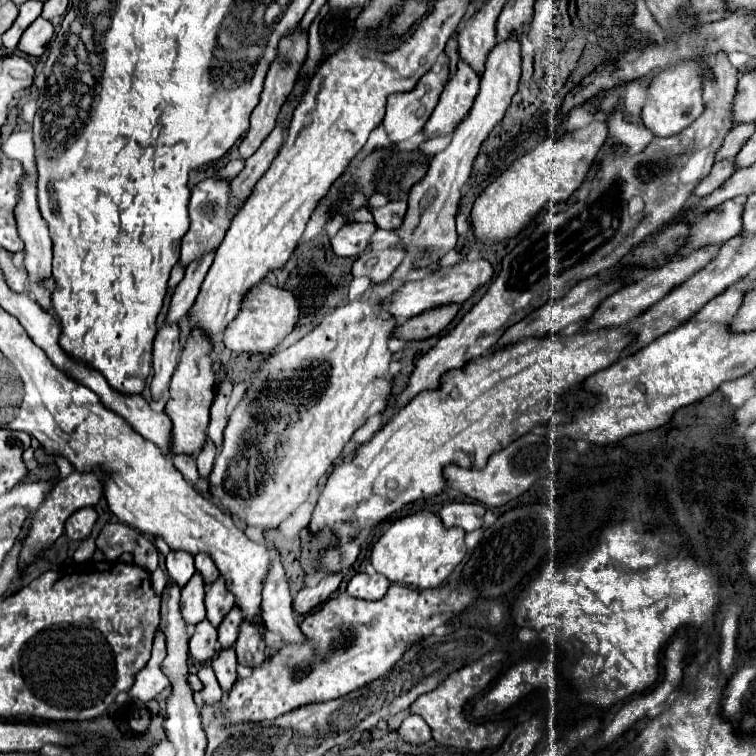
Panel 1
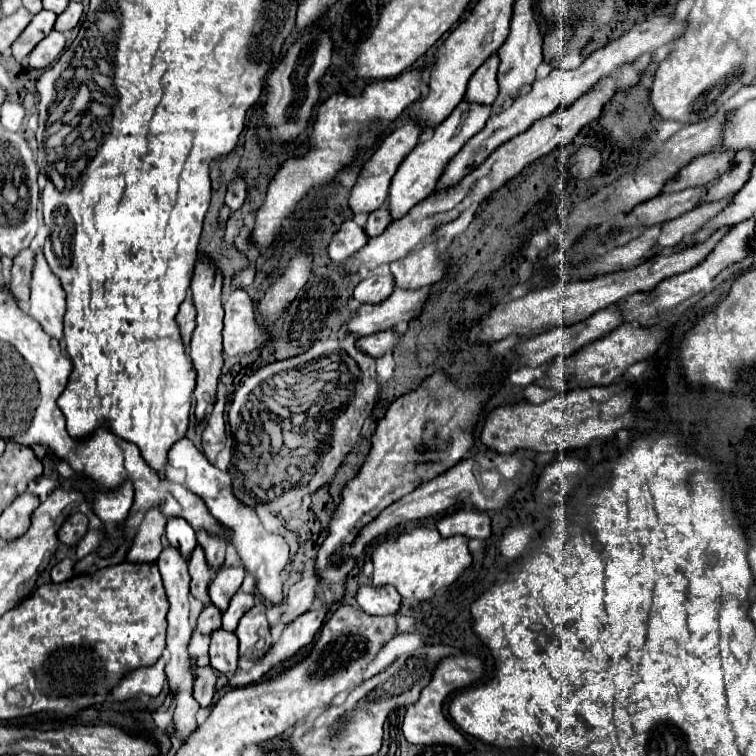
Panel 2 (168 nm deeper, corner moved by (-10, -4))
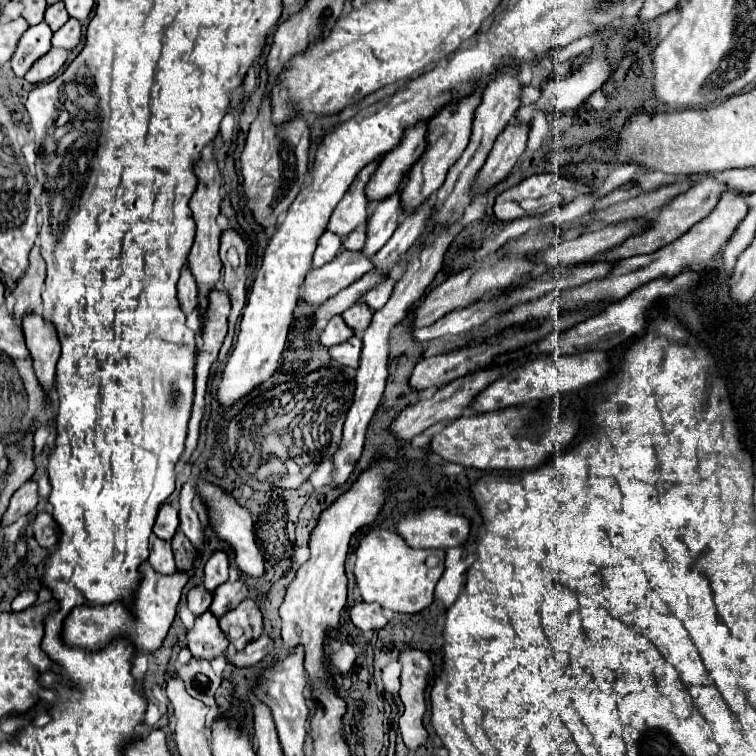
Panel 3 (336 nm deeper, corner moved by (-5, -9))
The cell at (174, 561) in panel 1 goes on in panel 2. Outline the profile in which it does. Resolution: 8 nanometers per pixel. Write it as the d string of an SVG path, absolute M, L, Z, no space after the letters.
M170 518L166 522L166 538L168 542L180 550L180 554L184 558L190 558L194 546L196 546L196 536L192 526L188 526L188 522L184 522L184 518Z

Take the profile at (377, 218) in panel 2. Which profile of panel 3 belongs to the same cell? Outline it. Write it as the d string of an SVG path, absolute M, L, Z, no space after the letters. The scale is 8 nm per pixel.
M359 227L359 229L355 229L351 235L347 235L343 239L343 247L351 249L351 251L359 251L359 249L363 249L365 241L367 241L367 229Z

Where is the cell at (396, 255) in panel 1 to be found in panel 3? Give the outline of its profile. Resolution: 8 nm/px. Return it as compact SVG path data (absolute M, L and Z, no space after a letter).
M355 303L355 305L351 305L351 307L343 313L343 319L345 319L345 323L347 323L349 327L355 329L357 335L361 335L361 333L369 327L369 323L371 323L371 319L373 319L373 311L371 311L371 307L367 307L365 303Z

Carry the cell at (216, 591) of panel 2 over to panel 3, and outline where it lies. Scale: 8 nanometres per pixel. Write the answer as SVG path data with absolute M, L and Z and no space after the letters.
M217 551L217 553L213 553L213 557L205 565L203 587L213 595L215 589L227 581L229 581L229 561L223 551Z

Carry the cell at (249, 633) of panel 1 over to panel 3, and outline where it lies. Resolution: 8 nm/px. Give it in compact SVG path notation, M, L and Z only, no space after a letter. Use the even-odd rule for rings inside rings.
M245 599L239 607L231 609L223 619L219 619L219 627L225 633L225 637L235 645L235 649L243 651L247 643L251 643L263 633L261 611L253 599ZM231 633L241 633L241 635L233 639Z

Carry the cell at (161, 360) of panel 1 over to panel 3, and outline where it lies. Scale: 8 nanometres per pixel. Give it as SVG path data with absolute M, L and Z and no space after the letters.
M187 269L181 271L181 279L177 283L177 297L179 297L179 305L181 305L185 315L195 313L195 309L197 309L197 287L195 287L195 279L191 279L191 273Z

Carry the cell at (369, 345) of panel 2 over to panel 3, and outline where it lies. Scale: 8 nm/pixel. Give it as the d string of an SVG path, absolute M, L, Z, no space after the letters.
M355 335L355 337L351 337L347 343L331 347L329 353L331 353L331 357L333 357L339 365L345 365L345 367L359 367L361 349L363 349L363 343L361 343L361 339Z

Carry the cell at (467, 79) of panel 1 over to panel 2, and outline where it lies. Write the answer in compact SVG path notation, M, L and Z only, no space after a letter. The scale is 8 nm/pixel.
M462 100L454 112L434 130L432 138L428 142L418 142L416 148L402 160L400 168L396 170L396 176L392 178L390 184L390 192L388 192L388 212L392 214L392 220L402 218L404 214L410 212L410 208L414 208L418 202L422 202L424 198L428 198L434 188L436 182L444 170L444 166L448 164L448 160L460 150L460 146L466 144L468 138L472 138L476 132L482 130L482 126L486 124L486 120L490 118L490 106L482 106L482 104L468 104L466 100Z

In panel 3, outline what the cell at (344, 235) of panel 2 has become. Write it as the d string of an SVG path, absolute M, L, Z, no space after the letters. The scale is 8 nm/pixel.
M325 231L315 249L313 267L323 267L325 263L331 263L337 257L337 253L341 251L341 247L343 247L343 239L331 231Z

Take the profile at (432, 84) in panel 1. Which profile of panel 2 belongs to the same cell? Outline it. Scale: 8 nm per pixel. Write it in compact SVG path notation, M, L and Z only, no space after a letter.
M408 120L402 128L390 132L390 134L384 138L384 142L382 142L382 144L378 146L378 150L374 152L374 156L372 156L368 162L364 162L364 166L362 166L362 170L360 170L360 178L358 178L356 186L352 188L352 194L350 194L350 198L348 198L348 206L350 206L352 214L370 214L370 212L378 210L378 208L384 204L384 200L386 200L386 196L388 196L388 188L390 188L392 176L396 174L396 170L398 170L402 158L406 158L406 156L412 152L412 148L418 144L420 134L422 134L422 130L420 130L412 120Z

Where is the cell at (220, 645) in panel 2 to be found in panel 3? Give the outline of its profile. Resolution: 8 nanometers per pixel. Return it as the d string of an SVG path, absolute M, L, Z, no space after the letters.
M205 611L205 615L195 619L195 629L187 633L187 647L193 657L205 661L213 661L227 653L229 643L223 639L217 619L211 615L211 611Z

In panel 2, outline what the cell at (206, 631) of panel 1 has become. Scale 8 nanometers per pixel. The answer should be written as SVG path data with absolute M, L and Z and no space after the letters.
M214 604L204 606L202 612L200 612L200 616L198 616L196 632L200 632L200 634L210 634L212 630L220 628L220 626L222 626L220 616L222 616L222 612L220 612L220 608L216 608Z

